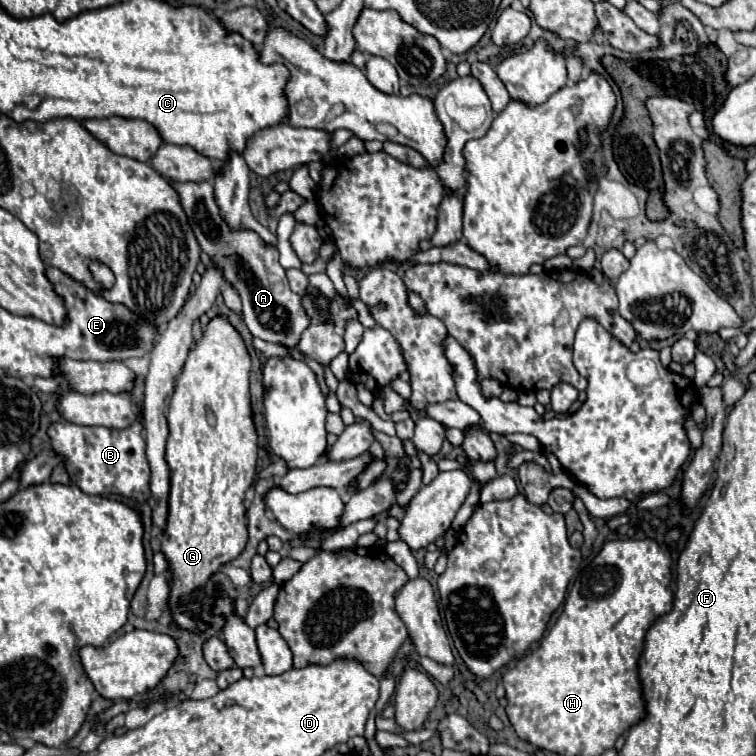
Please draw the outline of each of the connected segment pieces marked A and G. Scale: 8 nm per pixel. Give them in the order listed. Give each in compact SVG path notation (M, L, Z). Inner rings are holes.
M170 183L178 197L180 205L192 225L192 231L212 261L222 267L224 279L230 281L240 297L242 297L242 313L244 321L254 337L264 341L280 343L280 345L294 345L302 331L308 327L308 315L302 309L300 295L292 293L284 267L278 263L278 249L270 243L264 243L254 231L230 231L220 211L216 207L212 185L210 183Z
M216 315L208 321L202 337L194 343L184 363L182 373L176 377L174 393L170 399L168 425L170 437L166 445L166 461L172 471L170 479L170 513L168 527L162 535L162 551L170 563L170 607L174 613L174 623L200 633L204 623L192 619L190 611L198 605L180 607L180 595L186 595L194 587L202 587L212 573L216 573L224 563L236 559L248 539L246 531L246 509L242 505L246 489L252 485L256 475L258 459L258 433L254 427L254 415L250 405L250 355L246 351L242 335L232 327L224 315Z

